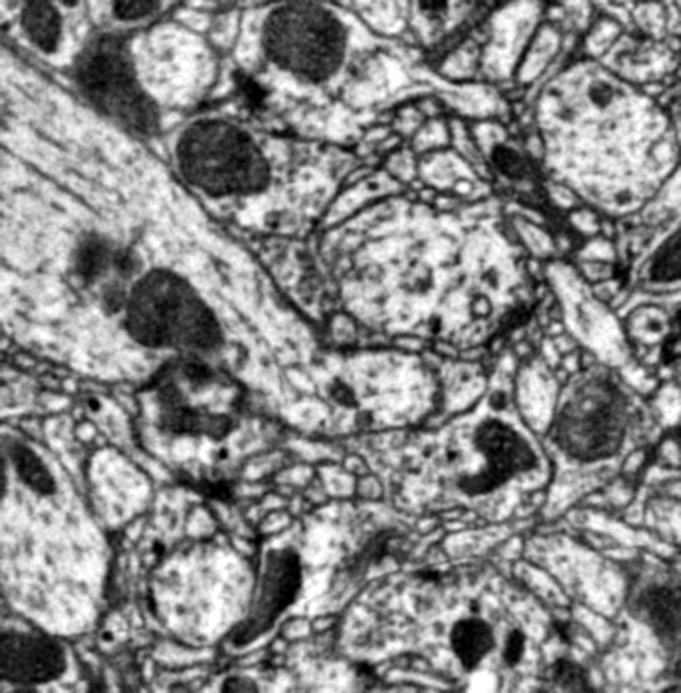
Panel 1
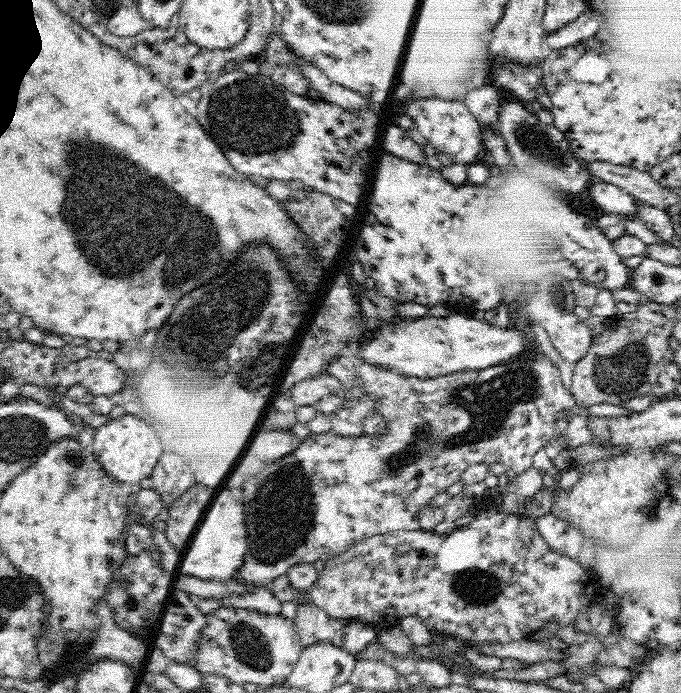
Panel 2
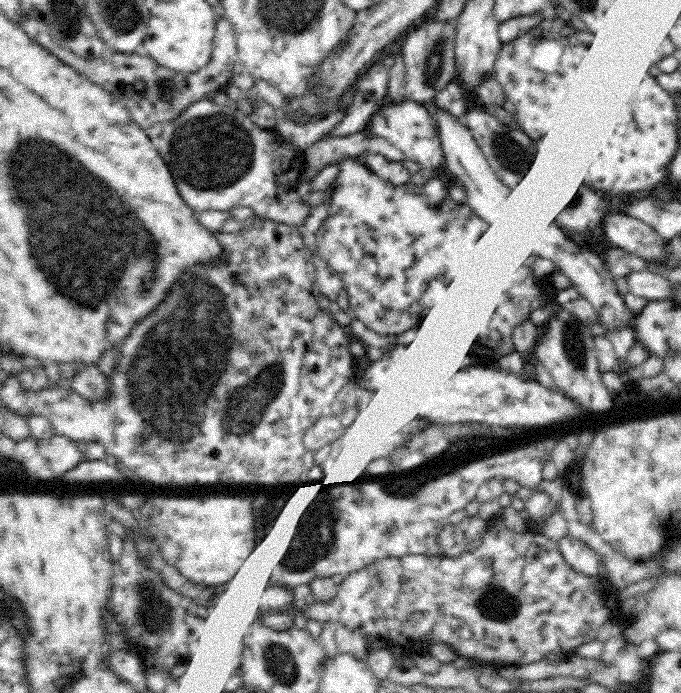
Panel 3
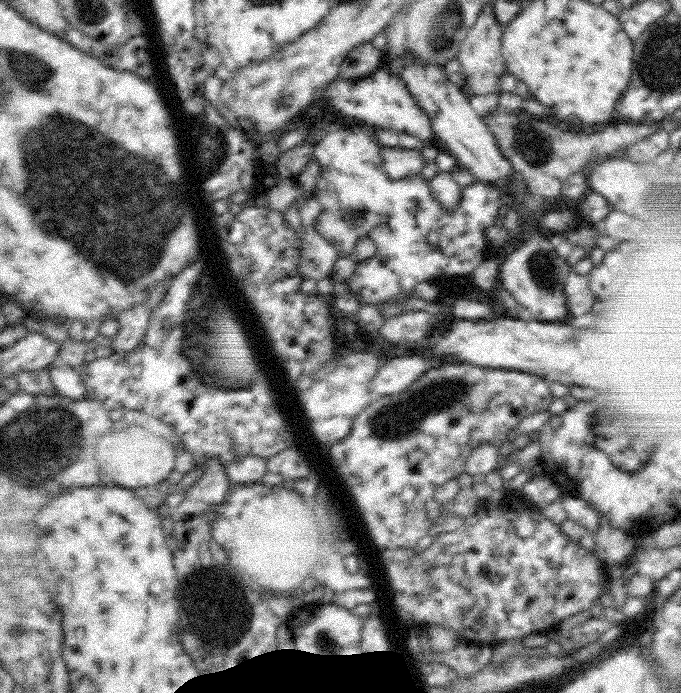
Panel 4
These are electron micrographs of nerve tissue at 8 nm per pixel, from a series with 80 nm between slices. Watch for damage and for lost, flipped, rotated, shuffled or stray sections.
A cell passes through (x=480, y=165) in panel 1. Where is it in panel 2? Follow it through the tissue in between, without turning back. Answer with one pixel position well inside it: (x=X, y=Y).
(x=484, y=103)

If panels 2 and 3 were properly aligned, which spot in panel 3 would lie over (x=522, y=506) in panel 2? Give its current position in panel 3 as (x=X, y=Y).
(x=537, y=527)

